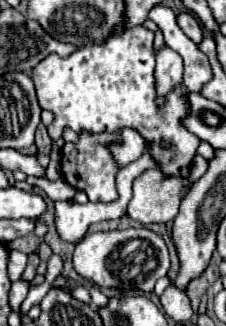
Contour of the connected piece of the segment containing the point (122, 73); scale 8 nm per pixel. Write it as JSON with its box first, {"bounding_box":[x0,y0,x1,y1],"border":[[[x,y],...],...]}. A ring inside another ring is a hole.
{"bounding_box":[31,26,199,178],"border":[[[143,26],[127,28],[123,36],[113,36],[107,44],[79,48],[67,58],[49,54],[31,74],[39,106],[55,112],[55,120],[47,128],[49,136],[61,138],[65,126],[75,132],[113,132],[131,126],[149,142],[149,150],[165,174],[187,178],[187,166],[199,146],[199,138],[179,124],[179,120],[187,116],[189,104],[185,92],[177,88],[167,96],[165,106],[155,106],[153,68],[153,32]]]}

